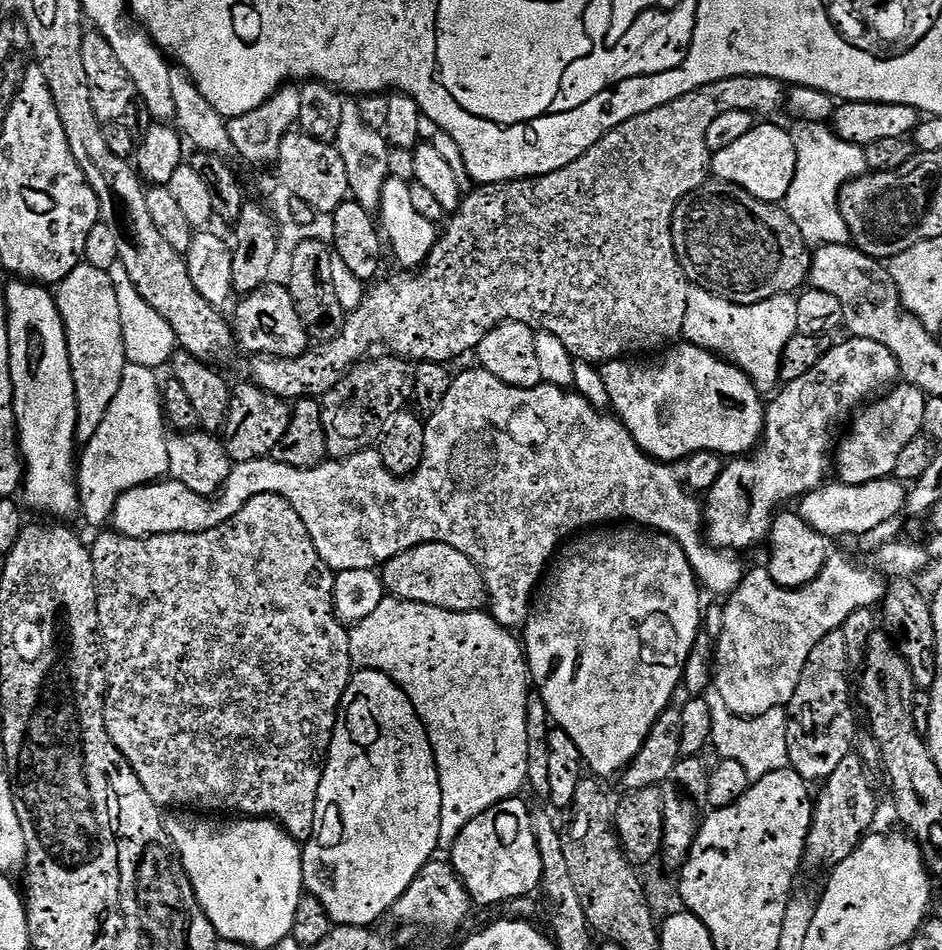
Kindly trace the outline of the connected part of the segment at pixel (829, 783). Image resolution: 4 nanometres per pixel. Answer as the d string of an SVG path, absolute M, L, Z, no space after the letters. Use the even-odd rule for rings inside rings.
M853 754L842 758L838 770L823 781L820 797L817 795L812 810L812 825L808 831L806 860L820 868L823 864L835 866L848 858L863 842L876 820L876 796L868 785L868 772L863 760Z

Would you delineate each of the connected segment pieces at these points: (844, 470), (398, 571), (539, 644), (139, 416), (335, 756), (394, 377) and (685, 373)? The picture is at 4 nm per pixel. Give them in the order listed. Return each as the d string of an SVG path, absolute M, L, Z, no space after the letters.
M903 382L897 383L891 390L873 399L863 410L857 411L851 421L852 433L841 444L839 441L834 452L839 483L862 486L866 482L891 477L898 454L902 454L902 449L915 436L923 433L922 414L926 414L924 393L919 392L913 384Z
M419 544L409 552L398 554L383 565L382 579L389 597L451 612L478 612L488 602L480 567L466 554L445 544Z
M596 526L583 533L584 540L572 538L563 545L562 551L551 561L538 591L530 605L528 619L523 625L522 647L530 673L531 683L535 691L548 707L548 715L558 723L559 731L570 734L578 746L585 765L597 772L595 775L612 776L623 773L629 762L636 757L638 750L646 741L648 735L656 727L656 721L669 711L668 703L680 688L684 679L685 664L695 644L700 625L700 596L701 589L692 572L688 556L681 550L671 536L653 534L648 530L641 530L636 526Z
M129 363L122 376L122 386L110 410L106 410L102 426L98 426L98 434L87 440L79 453L80 507L82 516L96 530L103 529L111 521L120 496L168 476L168 436L164 432L162 388L159 383L156 385L156 376L151 368Z
M371 670L353 671L352 680L344 695L344 703L336 717L336 729L330 742L328 761L324 764L324 777L318 786L318 798L316 799L316 813L314 814L314 830L312 836L302 848L304 858L304 886L311 895L322 902L322 906L328 911L333 925L347 926L350 928L363 928L375 925L375 920L380 915L387 913L402 898L406 886L414 882L418 870L433 859L438 852L438 834L440 833L440 819L442 818L442 786L440 775L434 755L434 745L428 740L428 729L424 721L416 712L408 695L397 686L384 672Z
M383 354L377 360L365 359L345 374L322 398L321 422L325 430L327 455L333 461L346 460L356 452L362 452L379 445L388 432L392 419L409 407L412 400L412 387L416 385L414 368L409 361L391 354Z
M687 342L669 347L661 356L664 357L653 364L632 364L636 362L621 358L601 363L598 368L605 383L607 403L613 408L611 411L628 428L642 453L656 462L683 461L699 452L740 458L759 445L764 431L766 404L760 401L763 400L761 393L744 372L727 360Z

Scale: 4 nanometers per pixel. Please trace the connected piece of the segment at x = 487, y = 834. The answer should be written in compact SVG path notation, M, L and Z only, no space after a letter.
M520 798L503 800L478 814L460 831L450 853L452 869L472 896L473 905L504 904L539 889L542 860L532 829L532 812Z

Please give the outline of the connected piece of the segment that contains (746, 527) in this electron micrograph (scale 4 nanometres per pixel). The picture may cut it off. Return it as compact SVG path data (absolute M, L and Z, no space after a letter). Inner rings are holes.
M740 462L727 463L712 489L707 492L703 507L704 536L709 547L717 551L739 552L767 539L774 516L764 516L759 500L750 500L748 493L748 468L740 472Z

